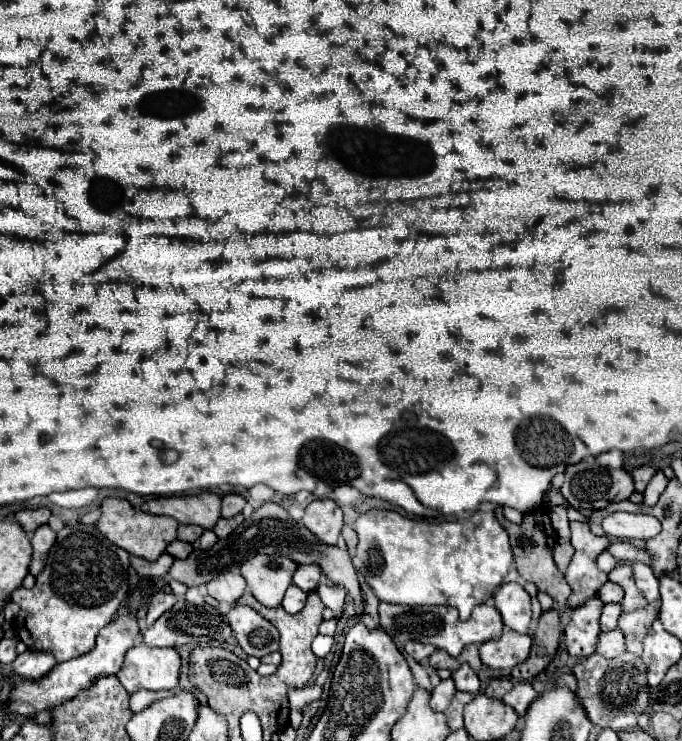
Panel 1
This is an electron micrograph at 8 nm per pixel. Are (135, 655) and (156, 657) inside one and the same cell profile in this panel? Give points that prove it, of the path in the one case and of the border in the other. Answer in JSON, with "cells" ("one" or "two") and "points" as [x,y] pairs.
{"cells":"one","points":[[146,660]]}

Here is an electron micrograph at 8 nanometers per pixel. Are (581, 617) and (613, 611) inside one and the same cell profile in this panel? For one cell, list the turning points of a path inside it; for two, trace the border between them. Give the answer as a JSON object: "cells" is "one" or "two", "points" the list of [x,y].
{"cells":"two","points":[[601,632],[599,621],[602,615],[603,607],[605,605]]}

